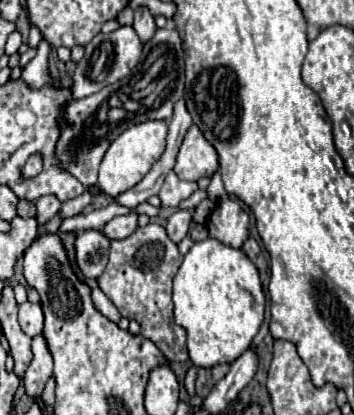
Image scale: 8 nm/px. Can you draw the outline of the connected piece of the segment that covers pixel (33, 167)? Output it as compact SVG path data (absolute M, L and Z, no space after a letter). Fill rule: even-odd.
M35 153L33 157L29 157L29 159L27 159L23 173L25 173L25 175L37 175L37 173L41 173L41 169L43 169L41 155L39 155L39 153Z

